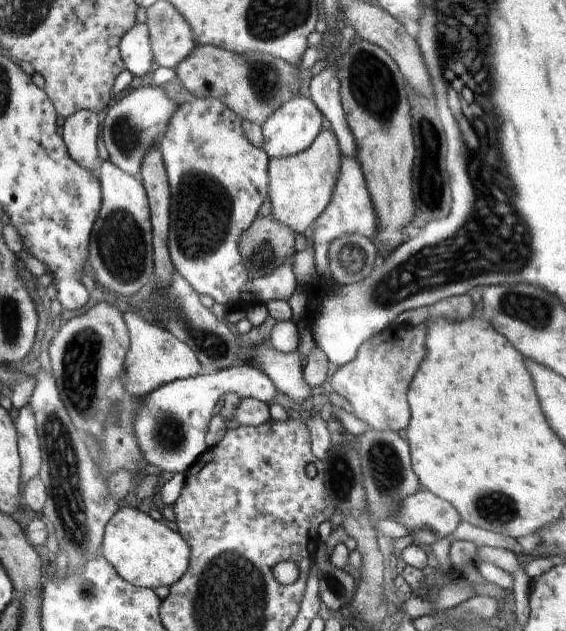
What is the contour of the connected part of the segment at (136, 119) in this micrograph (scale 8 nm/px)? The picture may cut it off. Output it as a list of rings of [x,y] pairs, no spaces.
[[[148,85],[129,91],[127,96],[109,107],[105,120],[100,124],[100,137],[109,153],[108,160],[123,172],[140,179],[143,158],[160,144],[160,139],[169,128],[171,118],[177,110],[178,101],[167,96],[164,86]]]

